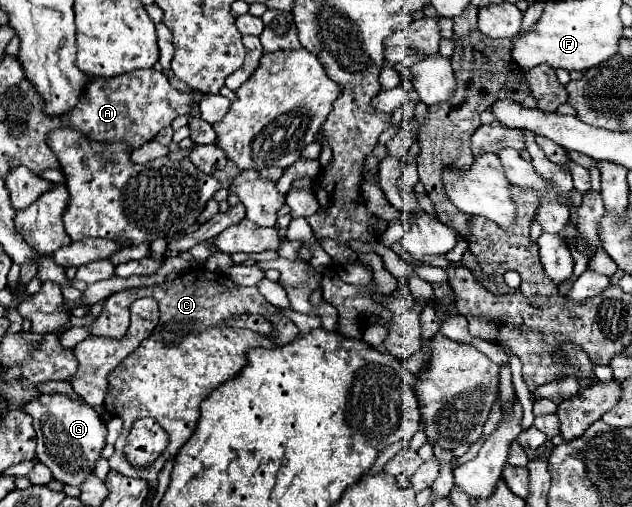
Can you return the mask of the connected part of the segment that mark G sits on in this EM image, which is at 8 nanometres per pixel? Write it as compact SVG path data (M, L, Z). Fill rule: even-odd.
M40 395L34 399L34 403L28 403L26 409L30 411L30 417L34 419L36 429L36 457L44 465L36 465L28 479L34 485L46 485L52 475L54 479L60 479L66 485L80 487L96 467L96 461L100 459L100 451L106 447L106 425L96 415L96 411L80 401L74 401L66 395ZM52 471L52 473L50 473Z

